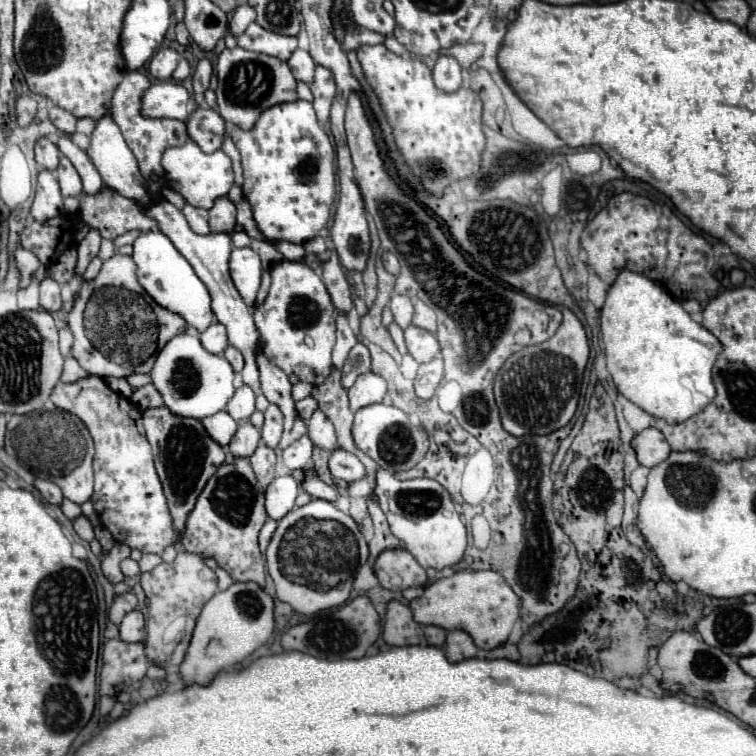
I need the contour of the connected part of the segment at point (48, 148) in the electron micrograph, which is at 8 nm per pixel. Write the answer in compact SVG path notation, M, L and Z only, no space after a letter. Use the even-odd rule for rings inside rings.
M40 138L36 142L36 162L46 168L46 170L56 170L58 166L58 158L60 158L60 150L54 142L50 142L48 138Z

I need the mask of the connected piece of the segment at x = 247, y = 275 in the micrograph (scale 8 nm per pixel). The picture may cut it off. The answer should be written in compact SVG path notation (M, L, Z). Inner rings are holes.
M234 248L230 254L230 276L242 300L252 306L260 288L262 266L260 258L252 248Z

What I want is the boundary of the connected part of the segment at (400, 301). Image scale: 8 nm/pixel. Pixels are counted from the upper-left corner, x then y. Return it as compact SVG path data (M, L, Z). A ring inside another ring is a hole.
M392 296L390 300L390 310L394 314L394 322L404 330L410 326L412 322L412 312L414 312L414 306L412 306L412 300L408 296Z

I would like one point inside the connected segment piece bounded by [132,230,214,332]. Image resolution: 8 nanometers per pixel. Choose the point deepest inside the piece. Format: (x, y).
(161, 269)

